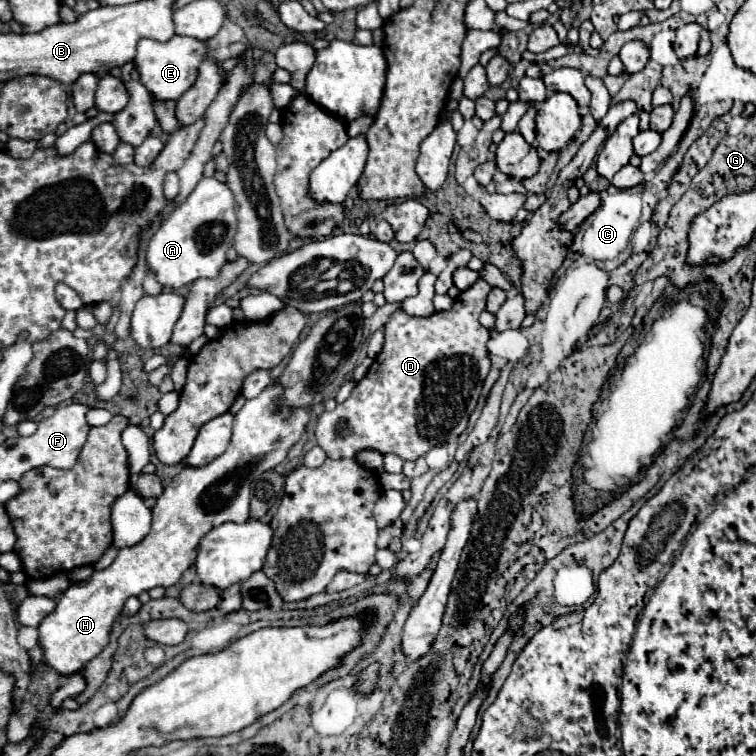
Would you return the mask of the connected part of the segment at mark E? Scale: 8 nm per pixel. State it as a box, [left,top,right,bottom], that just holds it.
[135,35,207,101]

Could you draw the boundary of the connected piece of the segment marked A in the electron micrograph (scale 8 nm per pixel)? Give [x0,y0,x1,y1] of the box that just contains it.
[145,177,237,289]

